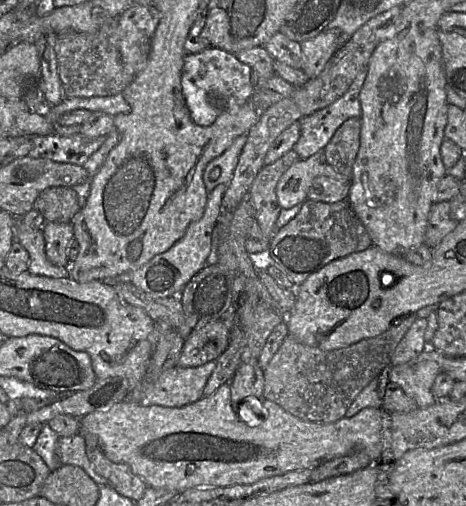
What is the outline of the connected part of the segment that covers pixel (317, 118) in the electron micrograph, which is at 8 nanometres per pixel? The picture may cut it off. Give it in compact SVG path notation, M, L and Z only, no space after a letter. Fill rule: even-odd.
M367 69L361 70L348 90L332 104L319 109L299 120L301 133L293 150L300 159L323 151L337 129L349 118L361 118L362 109L359 94L367 76Z

